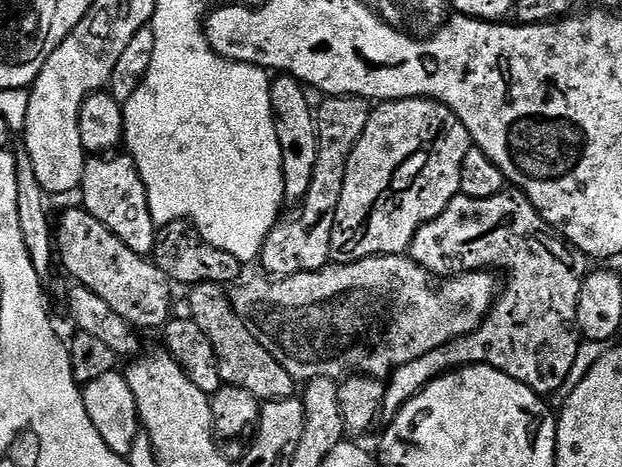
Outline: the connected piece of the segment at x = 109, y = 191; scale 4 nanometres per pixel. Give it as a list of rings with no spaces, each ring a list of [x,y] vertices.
[[[119,155],[91,158],[84,163],[81,183],[83,211],[89,213],[97,222],[104,224],[114,236],[121,238],[121,242],[125,242],[125,246],[129,246],[129,250],[133,250],[137,255],[144,258],[150,257],[152,255],[150,252],[155,248],[153,263],[165,273],[168,281],[176,285],[177,283],[187,284],[186,286],[234,285],[240,279],[238,278],[241,271],[239,260],[209,243],[195,229],[194,224],[186,220],[175,220],[171,224],[162,225],[158,229],[159,237],[155,240],[157,226],[151,218],[143,180],[140,179],[139,171],[135,169],[135,162],[130,155]]]

